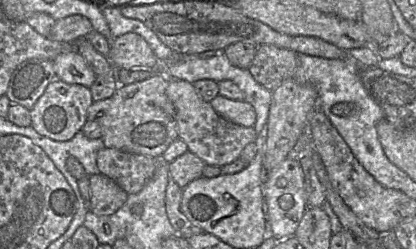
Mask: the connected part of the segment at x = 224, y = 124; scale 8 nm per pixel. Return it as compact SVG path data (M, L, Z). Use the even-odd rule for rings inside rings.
M169 79L166 93L175 110L179 138L186 143L188 151L202 159L206 165L222 168L240 158L243 149L256 141L254 127L244 127L221 116L210 102L198 95L192 83Z

